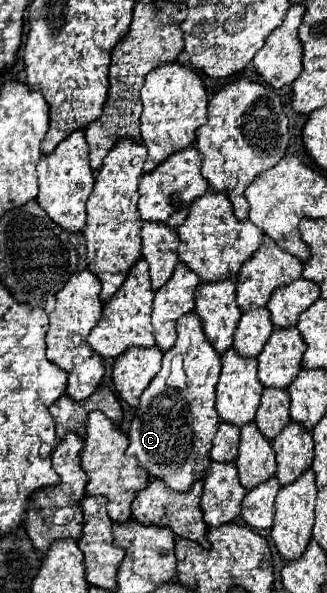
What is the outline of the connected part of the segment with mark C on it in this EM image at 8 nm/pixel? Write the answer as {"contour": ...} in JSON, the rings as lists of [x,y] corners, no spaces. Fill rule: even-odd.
{"contour":[[[196,313],[180,317],[176,331],[176,345],[164,353],[160,373],[140,397],[138,413],[128,431],[130,445],[126,453],[134,455],[150,477],[162,479],[174,491],[188,491],[196,481],[206,477],[212,463],[210,447],[220,425],[214,389],[222,363],[220,355],[208,343]]]}

